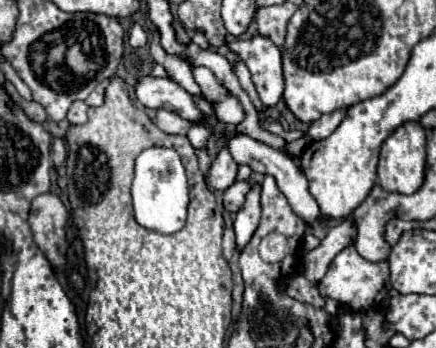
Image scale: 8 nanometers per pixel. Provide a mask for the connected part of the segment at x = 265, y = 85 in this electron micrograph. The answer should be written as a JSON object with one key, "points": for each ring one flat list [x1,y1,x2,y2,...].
{"points":[[228,34,226,42,230,50,236,52,238,58,248,66,252,82,264,106,276,106,284,92,280,50,268,38,262,36,234,38]]}

